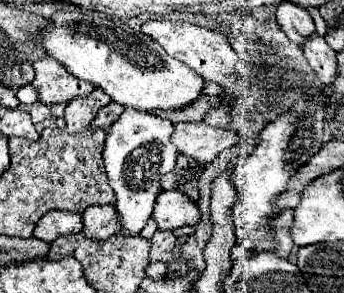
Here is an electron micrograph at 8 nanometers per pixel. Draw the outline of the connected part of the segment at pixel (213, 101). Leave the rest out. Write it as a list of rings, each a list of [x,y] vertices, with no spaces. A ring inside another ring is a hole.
[[[199,96],[191,106],[183,106],[183,110],[153,110],[157,116],[163,116],[177,122],[199,122],[211,108],[217,108],[221,102],[219,96]]]

